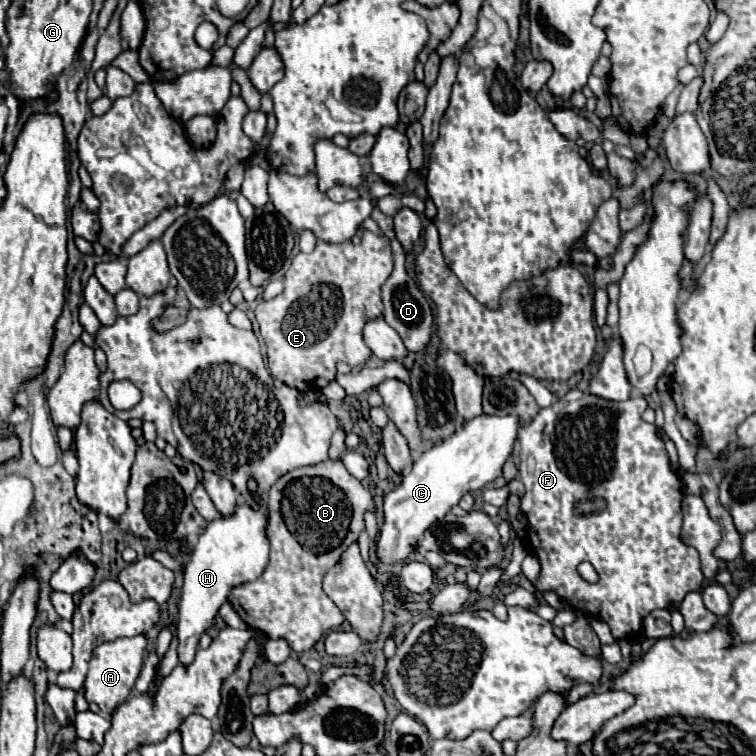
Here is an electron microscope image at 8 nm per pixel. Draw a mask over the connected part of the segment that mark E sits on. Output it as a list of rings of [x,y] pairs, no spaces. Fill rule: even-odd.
[[[367,230],[363,232],[359,246],[317,242],[317,248],[311,254],[299,252],[293,258],[289,272],[285,274],[285,292],[275,296],[273,300],[259,302],[255,308],[255,316],[267,344],[267,362],[271,374],[287,386],[293,386],[297,390],[311,390],[325,388],[335,378],[335,364],[339,360],[347,362],[349,366],[367,362],[371,350],[363,342],[363,326],[367,320],[375,320],[383,314],[381,286],[391,272],[393,250],[389,238]]]

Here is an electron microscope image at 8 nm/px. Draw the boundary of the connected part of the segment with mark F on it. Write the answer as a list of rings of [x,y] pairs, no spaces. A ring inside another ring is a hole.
[[[571,390],[567,392],[559,402],[551,404],[549,408],[543,408],[537,412],[537,416],[521,426],[519,430],[519,442],[521,442],[521,452],[519,452],[519,476],[521,476],[521,482],[525,484],[525,496],[521,500],[521,510],[527,514],[527,520],[529,520],[529,542],[531,542],[531,552],[539,558],[541,562],[541,572],[537,576],[537,580],[533,580],[533,588],[537,594],[541,592],[555,592],[559,598],[563,598],[573,610],[579,610],[587,616],[593,616],[593,618],[601,618],[609,624],[611,628],[611,634],[615,640],[631,640],[631,632],[633,632],[633,638],[641,632],[641,622],[643,618],[657,610],[657,608],[667,608],[669,604],[673,602],[683,602],[683,598],[687,596],[687,592],[695,592],[695,590],[701,590],[701,584],[703,584],[703,574],[701,574],[701,562],[699,562],[699,552],[695,552],[695,548],[687,546],[681,542],[679,538],[679,532],[681,532],[681,498],[683,498],[683,486],[681,486],[681,480],[679,476],[671,470],[669,466],[669,456],[667,456],[667,450],[665,450],[665,444],[663,440],[657,436],[657,428],[655,424],[647,424],[641,420],[641,414],[643,410],[647,408],[647,400],[643,396],[637,396],[637,398],[629,398],[625,402],[607,402],[607,400],[601,400],[589,392],[579,392],[579,390]],[[593,496],[603,496],[607,506],[603,512],[597,512],[597,514],[591,514],[591,516],[575,516],[573,512],[573,504],[575,500],[589,500]],[[579,562],[591,562],[593,568],[597,570],[599,574],[599,582],[597,584],[589,584],[585,582],[579,572],[577,572],[577,566]]]

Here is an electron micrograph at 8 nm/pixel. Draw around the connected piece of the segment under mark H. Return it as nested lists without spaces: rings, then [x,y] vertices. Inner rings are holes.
[[[265,498],[259,500],[259,510],[253,510],[249,504],[239,504],[235,514],[229,518],[219,518],[207,524],[205,532],[199,536],[193,552],[191,552],[191,560],[185,564],[185,584],[181,588],[181,598],[179,598],[179,606],[177,606],[177,620],[175,620],[175,634],[179,640],[177,646],[177,654],[179,654],[179,662],[183,666],[191,664],[191,660],[195,658],[197,652],[197,644],[201,634],[205,634],[213,624],[215,624],[215,616],[219,612],[219,608],[227,602],[229,592],[243,584],[243,582],[251,582],[257,580],[269,560],[269,540],[265,536],[265,524],[267,524],[267,502]]]

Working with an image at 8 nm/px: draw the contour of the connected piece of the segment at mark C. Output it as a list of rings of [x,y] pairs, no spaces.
[[[475,416],[455,430],[447,440],[431,446],[415,458],[411,470],[397,488],[385,496],[385,524],[377,540],[377,556],[383,564],[405,562],[423,532],[443,518],[467,492],[477,492],[503,474],[503,464],[513,452],[519,430],[517,416]]]

